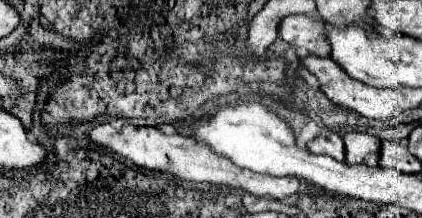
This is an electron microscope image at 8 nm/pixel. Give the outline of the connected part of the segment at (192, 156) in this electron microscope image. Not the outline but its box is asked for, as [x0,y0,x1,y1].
[91,124,301,200]

